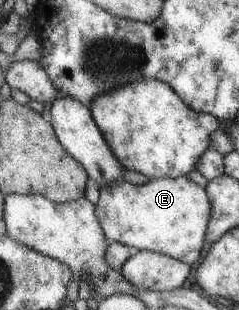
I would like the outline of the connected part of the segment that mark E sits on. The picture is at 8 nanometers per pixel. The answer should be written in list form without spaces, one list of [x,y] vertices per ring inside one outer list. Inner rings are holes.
[[[186,175],[156,178],[141,185],[122,179],[99,189],[95,213],[106,241],[138,250],[158,252],[192,265],[200,257],[202,241],[211,215],[211,203],[204,188]]]

